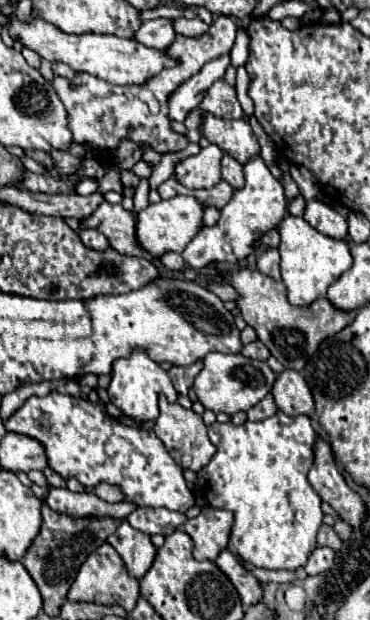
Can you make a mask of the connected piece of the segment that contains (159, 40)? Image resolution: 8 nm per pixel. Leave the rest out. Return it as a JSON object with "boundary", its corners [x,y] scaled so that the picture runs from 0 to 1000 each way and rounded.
{"boundary":[[[414,31],[414,34],[386,34],[381,44],[365,50],[359,63],[392,76],[408,79],[451,79],[473,60],[468,34],[462,31]]]}

